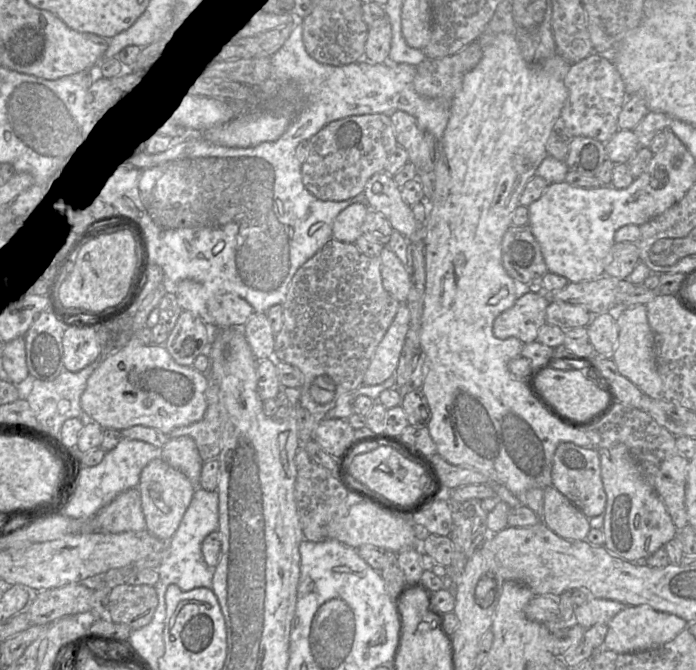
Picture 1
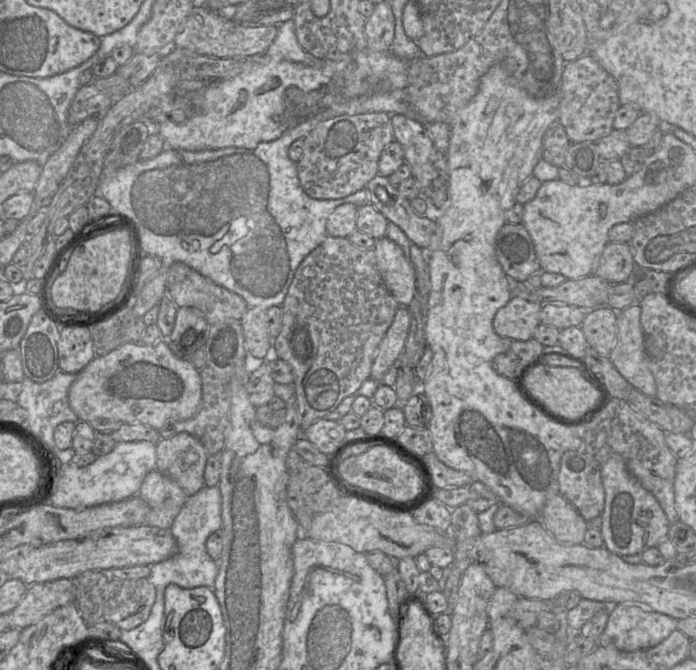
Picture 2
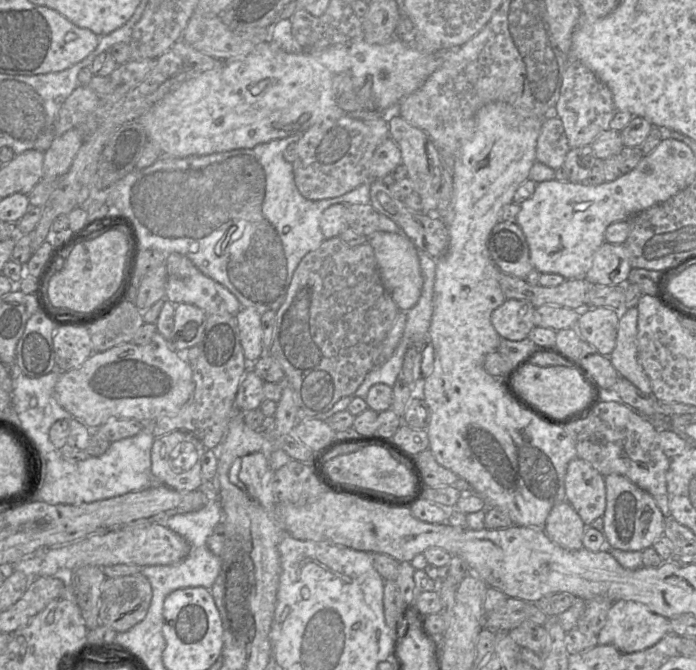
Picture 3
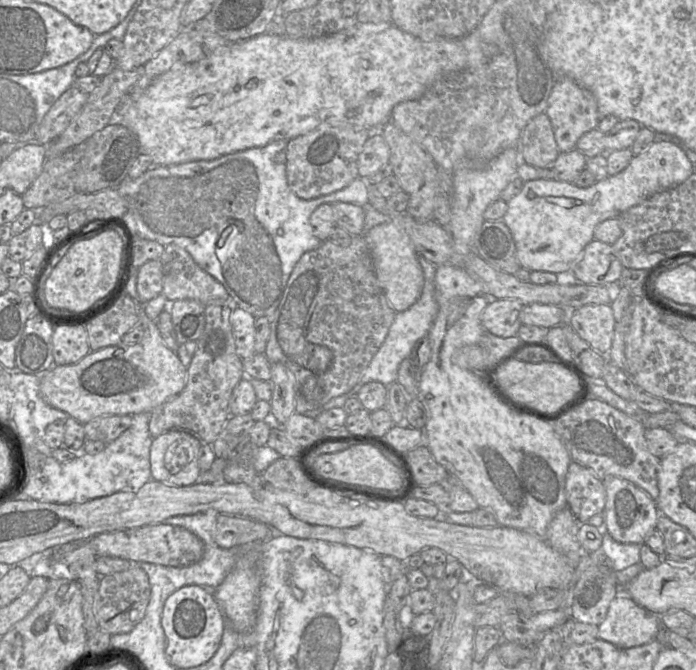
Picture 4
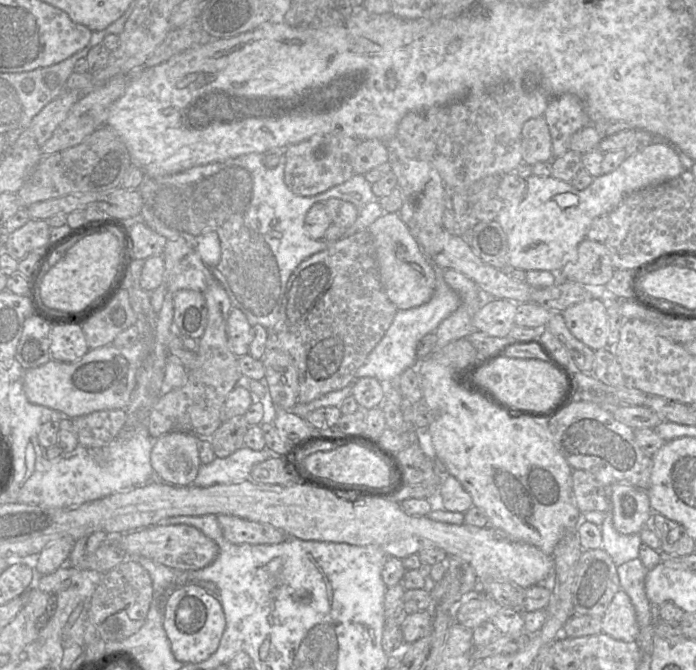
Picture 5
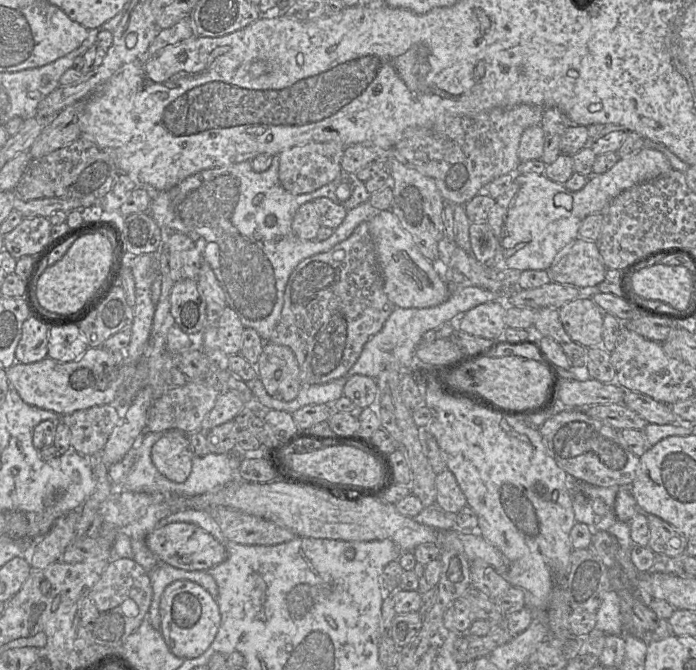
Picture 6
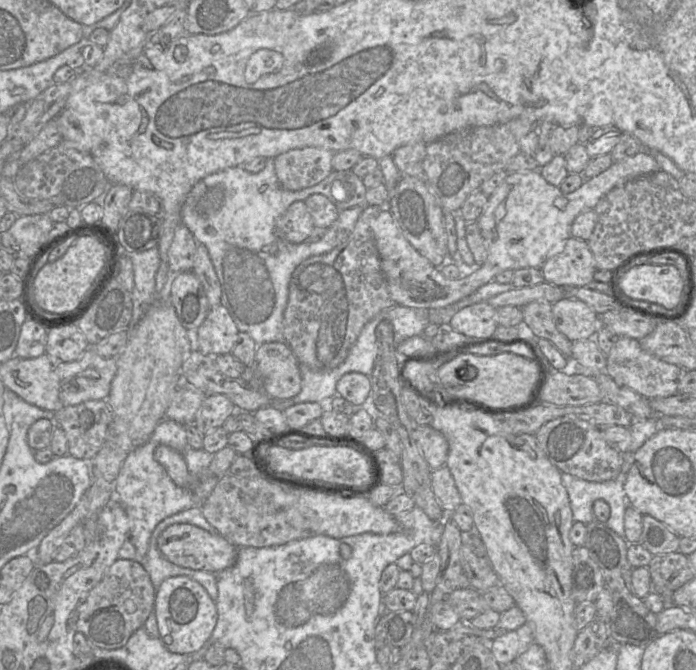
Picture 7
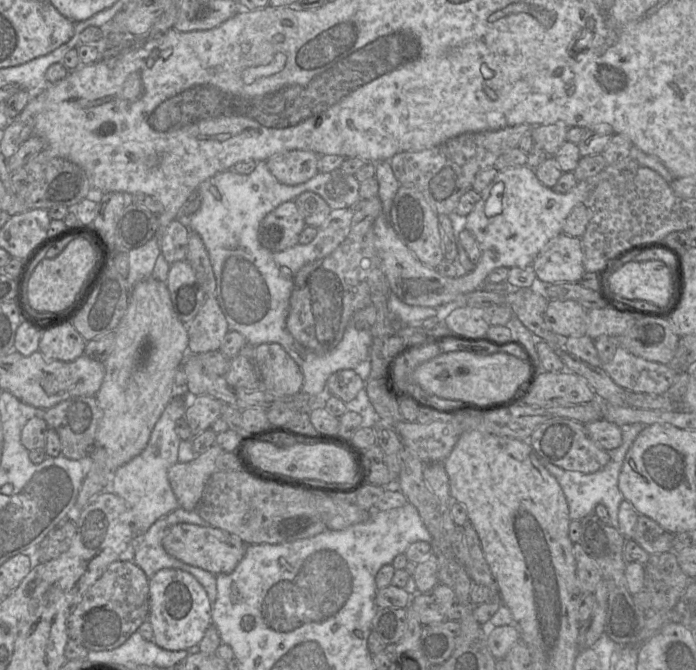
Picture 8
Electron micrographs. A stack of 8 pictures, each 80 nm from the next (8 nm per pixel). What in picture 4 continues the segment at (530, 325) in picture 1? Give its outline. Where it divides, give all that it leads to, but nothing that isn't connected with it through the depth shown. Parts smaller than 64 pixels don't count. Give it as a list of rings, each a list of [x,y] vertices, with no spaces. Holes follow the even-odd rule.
[[[498,299],[489,303],[481,315],[486,332],[509,338],[517,336],[521,327],[520,314],[524,305],[513,299]]]

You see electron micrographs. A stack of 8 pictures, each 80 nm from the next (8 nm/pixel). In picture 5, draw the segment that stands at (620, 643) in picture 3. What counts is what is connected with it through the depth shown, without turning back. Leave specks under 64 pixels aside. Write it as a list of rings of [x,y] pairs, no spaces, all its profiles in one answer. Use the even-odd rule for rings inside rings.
[[[621,589],[614,595],[601,618],[601,633],[623,642],[635,642],[639,627],[635,608]]]

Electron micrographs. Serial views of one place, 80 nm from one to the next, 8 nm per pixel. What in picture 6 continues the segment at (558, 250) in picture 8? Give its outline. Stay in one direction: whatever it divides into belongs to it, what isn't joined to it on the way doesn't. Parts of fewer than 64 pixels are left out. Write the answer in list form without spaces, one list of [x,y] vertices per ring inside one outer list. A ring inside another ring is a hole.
[[[578,237],[556,256],[548,271],[551,281],[583,289],[603,282],[607,267],[597,243]]]

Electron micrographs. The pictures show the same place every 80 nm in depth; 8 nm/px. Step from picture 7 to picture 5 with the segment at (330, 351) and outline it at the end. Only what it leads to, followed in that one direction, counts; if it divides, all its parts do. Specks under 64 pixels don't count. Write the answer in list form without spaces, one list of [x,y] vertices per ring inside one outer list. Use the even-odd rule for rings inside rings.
[[[368,230],[343,237],[303,260],[290,276],[282,298],[278,321],[267,329],[266,349],[288,354],[297,370],[297,403],[307,404],[346,387],[390,327],[397,312],[381,284],[376,252]]]

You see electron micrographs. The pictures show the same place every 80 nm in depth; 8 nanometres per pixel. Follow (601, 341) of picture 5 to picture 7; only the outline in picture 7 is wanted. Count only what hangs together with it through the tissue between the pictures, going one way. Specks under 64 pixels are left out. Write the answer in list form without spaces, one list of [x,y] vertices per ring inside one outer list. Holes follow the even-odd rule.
[[[564,297],[552,304],[556,328],[570,341],[594,338],[603,327],[599,315],[585,302]]]

